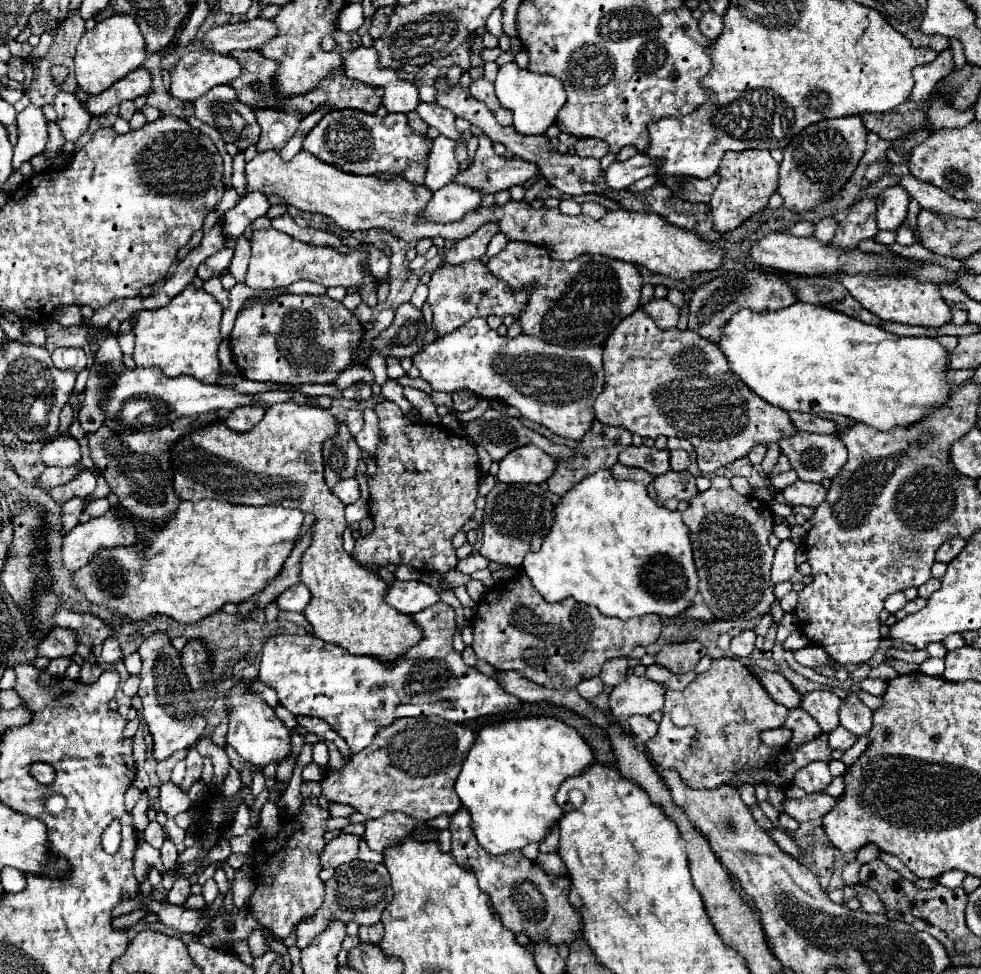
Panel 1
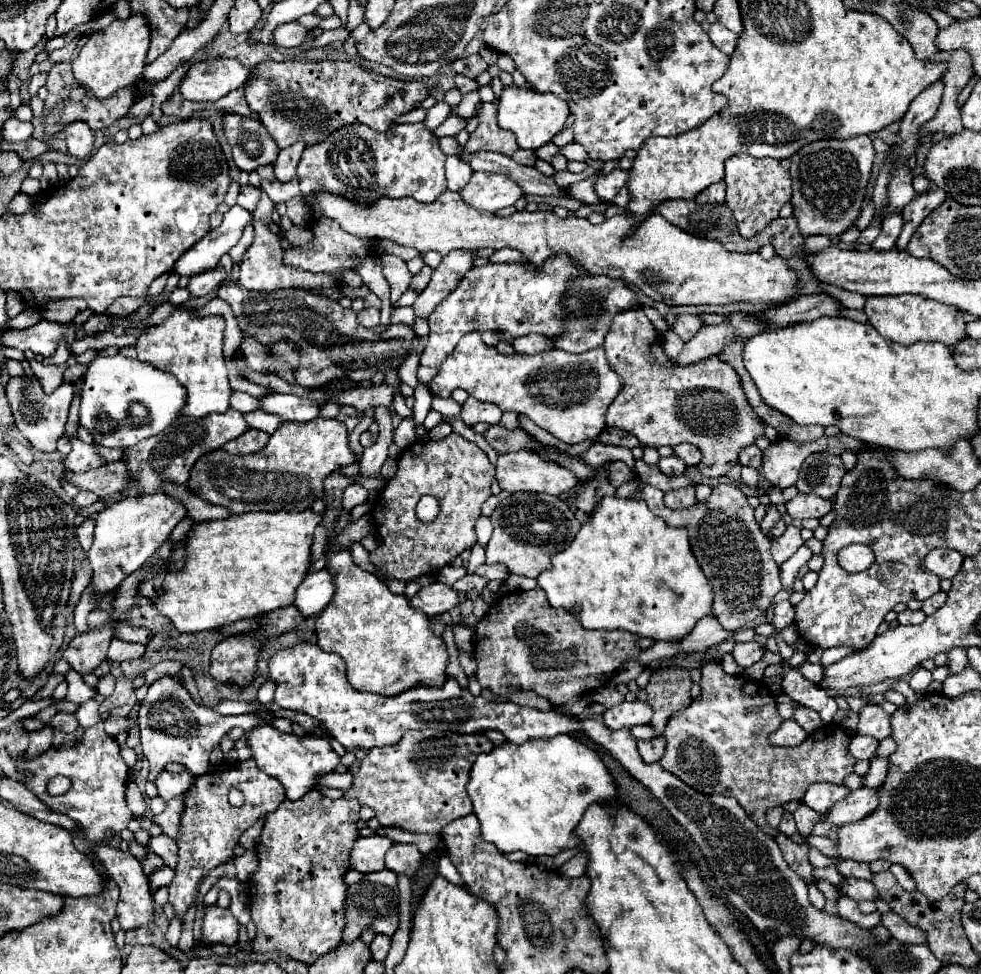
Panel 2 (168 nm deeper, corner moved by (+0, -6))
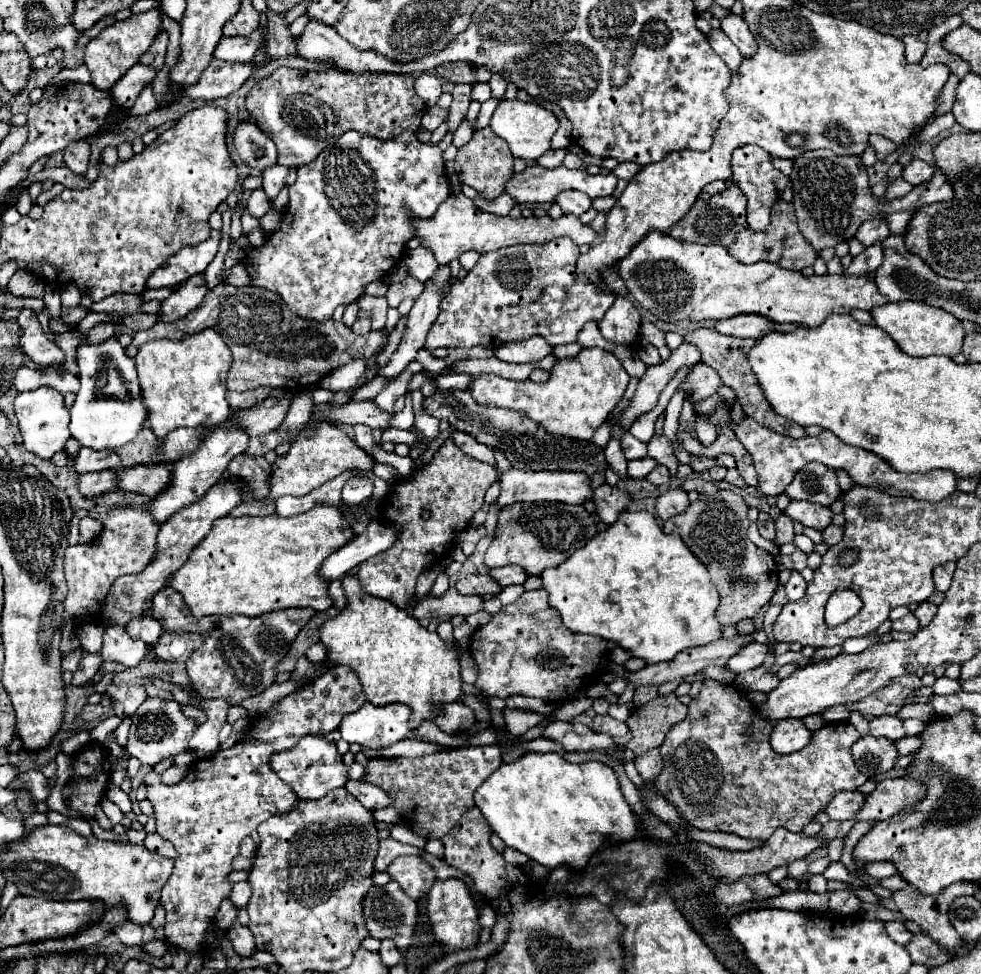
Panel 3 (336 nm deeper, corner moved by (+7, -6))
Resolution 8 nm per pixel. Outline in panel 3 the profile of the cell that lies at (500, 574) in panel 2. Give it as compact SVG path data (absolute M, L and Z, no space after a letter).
M506 565L506 567L498 567L498 569L490 569L490 575L492 579L496 579L502 587L508 587L508 585L522 585L526 583L526 579L530 577L526 573L526 569L518 567L518 565Z

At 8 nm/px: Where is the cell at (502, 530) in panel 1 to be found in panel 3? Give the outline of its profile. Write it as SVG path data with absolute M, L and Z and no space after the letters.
M514 503L510 507L502 507L498 515L496 537L490 549L486 551L486 565L488 567L520 565L530 575L540 575L544 569L556 567L562 561L566 561L596 533L598 533L596 519L582 505Z

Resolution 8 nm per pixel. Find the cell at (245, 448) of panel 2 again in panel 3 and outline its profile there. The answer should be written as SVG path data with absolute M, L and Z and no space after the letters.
M238 455L228 465L228 471L250 481L250 487L254 487L254 493L258 493L258 497L266 497L266 493L270 491L270 485L266 485L266 481L270 479L270 463L264 457Z

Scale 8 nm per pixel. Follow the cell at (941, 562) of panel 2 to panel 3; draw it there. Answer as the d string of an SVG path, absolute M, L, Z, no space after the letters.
M944 563L944 565L938 565L934 569L934 587L942 593L948 591L950 583L952 583L952 575L956 571L956 563Z

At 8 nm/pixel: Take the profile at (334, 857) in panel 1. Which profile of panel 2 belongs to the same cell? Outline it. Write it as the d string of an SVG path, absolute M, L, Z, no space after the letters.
M369 835L369 837L357 837L351 857L349 857L349 869L369 873L369 871L381 871L385 869L383 857L387 849L393 845L391 839L379 837L379 835Z

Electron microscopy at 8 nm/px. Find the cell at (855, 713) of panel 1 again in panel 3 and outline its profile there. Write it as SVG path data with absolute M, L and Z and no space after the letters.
M882 715L882 717L876 717L870 721L870 733L872 735L884 735L884 737L890 737L890 739L902 739L906 735L904 731L904 725L898 717L890 717L890 715Z

